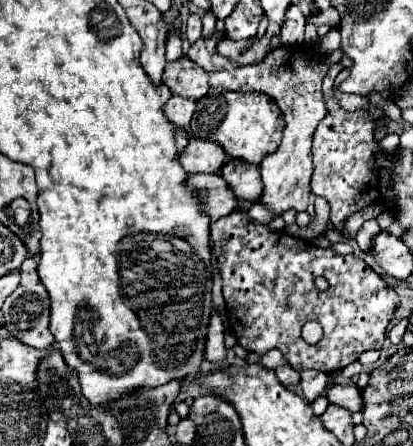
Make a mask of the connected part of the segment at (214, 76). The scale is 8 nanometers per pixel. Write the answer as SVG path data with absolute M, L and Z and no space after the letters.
M204 37L202 41L196 41L196 45L192 45L188 53L188 57L194 63L208 71L210 87L224 87L232 91L262 91L276 101L284 115L286 129L282 143L276 149L276 153L270 153L260 163L260 173L264 181L264 193L260 197L260 203L278 215L286 209L306 211L312 179L312 135L326 115L322 79L328 71L328 65L324 55L312 55L304 47L278 45L276 49L270 49L260 63L244 67L228 57L218 55L216 45L218 45L216 37Z

